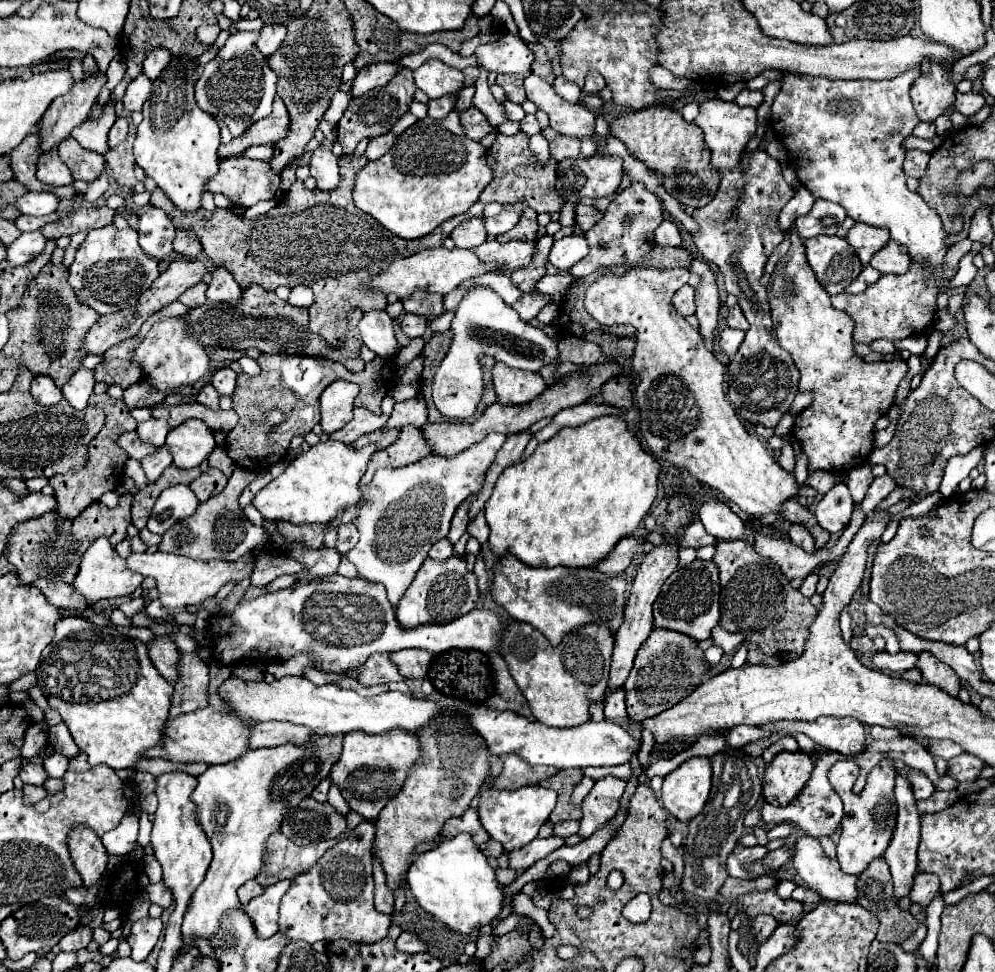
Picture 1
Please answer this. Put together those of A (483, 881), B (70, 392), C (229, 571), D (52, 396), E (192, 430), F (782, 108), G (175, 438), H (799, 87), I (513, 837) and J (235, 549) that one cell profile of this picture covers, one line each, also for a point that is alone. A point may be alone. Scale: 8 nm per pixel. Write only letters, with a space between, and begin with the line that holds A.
A
B
C
D
E G
F H
I
J

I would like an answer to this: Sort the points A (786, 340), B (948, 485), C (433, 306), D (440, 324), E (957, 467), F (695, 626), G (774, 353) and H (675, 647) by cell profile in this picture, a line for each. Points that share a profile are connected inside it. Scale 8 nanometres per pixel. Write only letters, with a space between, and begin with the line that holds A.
A
B E
C
D
F
G
H

